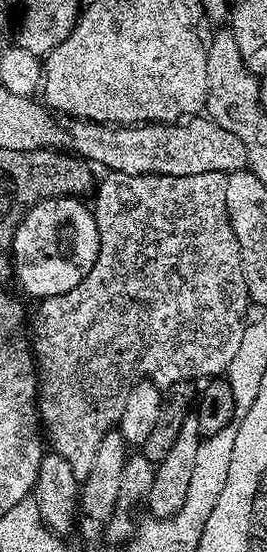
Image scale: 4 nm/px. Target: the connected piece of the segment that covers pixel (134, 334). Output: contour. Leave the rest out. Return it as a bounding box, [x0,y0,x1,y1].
[30,169,250,480]

